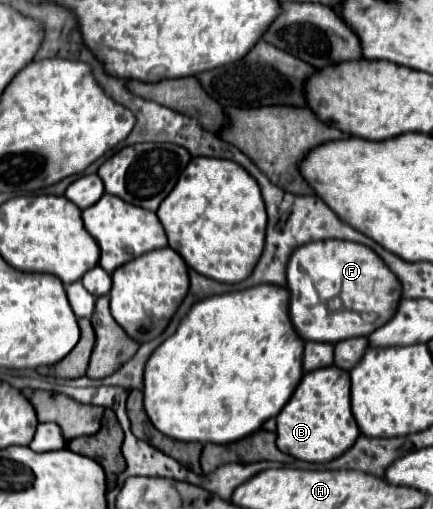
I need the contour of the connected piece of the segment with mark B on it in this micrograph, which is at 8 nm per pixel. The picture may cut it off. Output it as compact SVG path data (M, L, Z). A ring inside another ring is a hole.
M329 366L307 372L291 400L277 416L277 448L305 462L329 462L347 452L359 436L359 426L351 414L349 372Z

